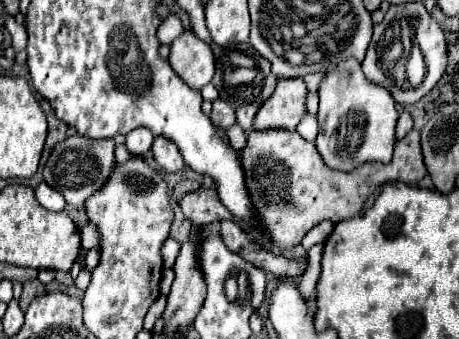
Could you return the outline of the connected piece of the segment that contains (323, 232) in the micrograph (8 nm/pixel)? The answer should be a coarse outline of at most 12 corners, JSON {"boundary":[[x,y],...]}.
{"boundary":[[329,220],[317,226],[303,238],[301,246],[311,246],[325,242],[333,224]]}

